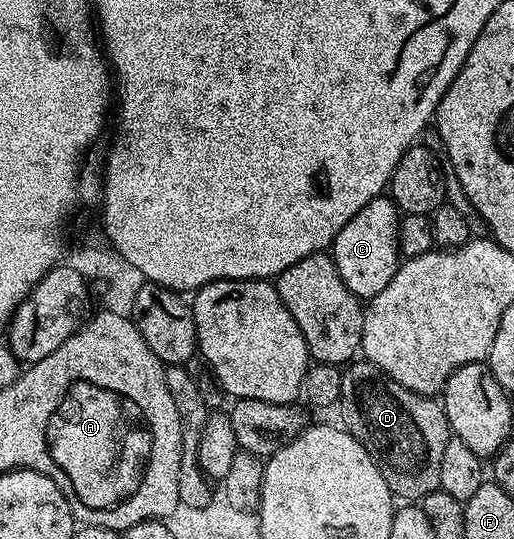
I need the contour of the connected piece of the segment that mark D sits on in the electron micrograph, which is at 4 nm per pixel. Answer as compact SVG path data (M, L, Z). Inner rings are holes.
M360 358L349 363L343 369L342 394L338 411L344 421L343 427L374 458L382 478L386 478L386 486L393 497L404 502L419 502L426 494L437 491L440 487L440 471L442 470L442 454L446 450L446 442L450 438L448 419L444 413L443 403L431 396L423 396L387 376L378 366Z

